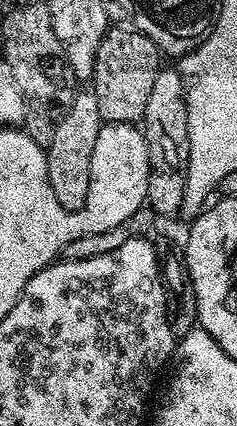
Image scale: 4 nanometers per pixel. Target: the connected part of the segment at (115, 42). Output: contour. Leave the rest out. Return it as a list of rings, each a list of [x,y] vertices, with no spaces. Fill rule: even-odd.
[[[123,24],[108,29],[101,44],[97,44],[93,72],[89,79],[104,123],[142,123],[153,80],[157,80],[157,72],[161,69],[159,58],[161,59],[161,52],[155,47],[153,40],[149,40],[149,36],[139,30],[132,30]]]

